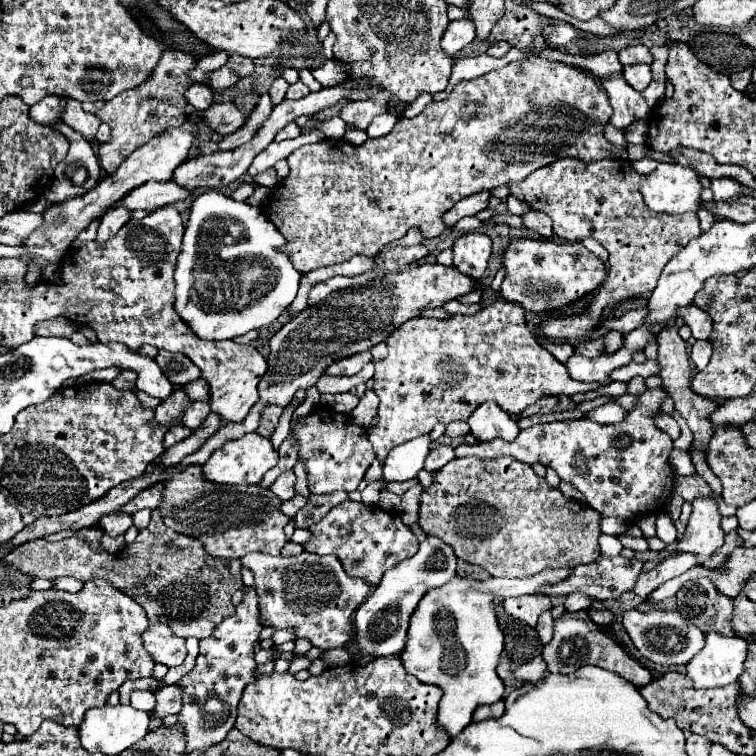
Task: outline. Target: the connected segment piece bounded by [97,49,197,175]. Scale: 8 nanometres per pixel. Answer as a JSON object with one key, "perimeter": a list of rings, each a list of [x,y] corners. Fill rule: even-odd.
{"perimeter":[[[165,49],[157,69],[153,71],[153,75],[149,77],[147,83],[143,83],[137,89],[117,95],[115,99],[107,101],[97,111],[97,117],[111,127],[109,141],[99,143],[99,149],[97,149],[99,163],[107,171],[107,175],[115,173],[115,169],[121,165],[121,161],[125,157],[129,157],[137,147],[145,145],[151,137],[165,133],[171,127],[179,127],[179,125],[183,125],[183,121],[187,121],[185,92],[191,87],[191,81],[187,75],[189,75],[189,71],[195,69],[195,63],[197,61],[191,53],[185,53],[179,49]]]}

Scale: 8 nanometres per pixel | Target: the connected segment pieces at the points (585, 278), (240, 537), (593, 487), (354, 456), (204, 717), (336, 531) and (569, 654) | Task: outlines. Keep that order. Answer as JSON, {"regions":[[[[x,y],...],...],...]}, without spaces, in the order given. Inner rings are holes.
{"regions":[[[[513,239],[503,249],[505,279],[501,285],[501,297],[505,301],[519,303],[531,313],[557,313],[559,309],[575,303],[577,299],[593,293],[605,279],[605,265],[591,255],[581,241],[559,243],[539,239]]],[[[189,465],[163,485],[165,491],[159,511],[165,525],[199,539],[205,545],[205,551],[213,557],[233,559],[253,551],[279,555],[287,543],[283,527],[289,517],[279,511],[281,501],[269,489],[257,485],[215,485],[203,479],[199,465]]],[[[663,387],[647,389],[639,397],[637,407],[629,411],[627,419],[621,423],[601,425],[591,419],[543,423],[521,431],[513,443],[501,439],[481,445],[461,443],[455,453],[457,457],[475,455],[487,459],[511,455],[527,465],[541,463],[545,467],[551,467],[561,477],[561,481],[567,481],[579,489],[585,495],[589,507],[601,515],[615,515],[631,523],[639,515],[657,513],[673,495],[675,473],[669,465],[673,441],[667,433],[659,431],[651,419],[651,413],[661,409],[661,401],[665,397],[667,391]]],[[[319,409],[301,417],[291,433],[297,441],[297,459],[305,465],[307,483],[311,493],[333,493],[333,491],[355,491],[365,477],[367,467],[375,459],[373,447],[365,435],[365,429],[355,425],[349,417],[335,413],[333,409]]],[[[245,587],[243,591],[245,591],[245,595],[243,595],[241,603],[235,607],[235,613],[231,617],[225,617],[225,621],[215,627],[215,633],[211,633],[211,637],[199,641],[199,655],[197,655],[195,667],[177,681],[177,685],[181,687],[181,693],[183,693],[183,707],[179,711],[179,715],[177,715],[177,723],[183,727],[183,735],[187,739],[185,753],[207,751],[211,745],[217,745],[217,743],[221,743],[225,739],[225,735],[229,733],[229,729],[235,723],[237,705],[239,705],[239,699],[241,699],[241,693],[243,693],[245,685],[255,681],[253,645],[257,643],[259,631],[263,627],[259,623],[255,587]]],[[[345,501],[331,509],[321,521],[309,527],[313,537],[303,543],[303,549],[317,555],[335,555],[351,577],[359,577],[369,585],[379,585],[383,573],[399,561],[411,557],[419,549],[417,537],[403,525],[395,513],[387,513],[377,505]]],[[[565,611],[559,619],[555,619],[553,631],[555,633],[553,633],[551,643],[543,647],[543,659],[551,673],[569,675],[569,673],[575,673],[583,665],[595,665],[595,667],[603,667],[607,671],[621,675],[623,679],[631,681],[637,687],[643,687],[653,681],[651,673],[645,667],[641,667],[633,657],[629,657],[629,653],[613,637],[609,637],[605,631],[601,631],[599,625],[589,621],[585,611],[575,611],[575,613]]]]}

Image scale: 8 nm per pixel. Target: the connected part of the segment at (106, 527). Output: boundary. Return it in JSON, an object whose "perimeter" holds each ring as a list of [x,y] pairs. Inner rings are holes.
{"perimeter":[[[109,513],[99,523],[103,525],[103,531],[107,535],[123,535],[133,525],[133,519],[131,515],[125,515],[125,513],[113,513],[113,515]]]}

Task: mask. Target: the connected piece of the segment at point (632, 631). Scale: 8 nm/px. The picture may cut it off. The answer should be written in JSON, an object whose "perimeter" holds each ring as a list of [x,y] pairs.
{"perimeter":[[[625,611],[623,613],[623,629],[625,633],[631,637],[635,649],[649,659],[651,663],[657,665],[665,665],[665,667],[673,667],[673,665],[687,665],[687,661],[691,661],[693,655],[697,655],[703,649],[705,643],[705,635],[695,629],[695,625],[689,619],[683,619],[677,611]]]}

